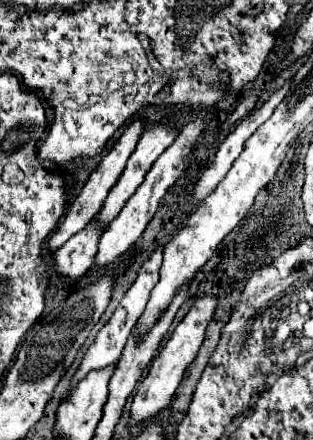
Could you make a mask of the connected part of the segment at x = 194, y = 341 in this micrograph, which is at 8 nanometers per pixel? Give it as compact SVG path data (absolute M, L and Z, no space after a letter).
M201 297L193 303L193 307L189 309L189 313L183 317L183 321L175 327L175 331L171 333L171 337L167 339L163 351L159 351L159 355L153 359L147 377L141 381L137 395L133 397L133 405L131 405L131 423L139 423L143 419L151 419L155 417L161 409L165 409L175 393L175 389L179 387L185 369L191 365L191 361L197 357L197 351L205 339L205 329L211 323L211 319L215 317L217 311L217 297Z

